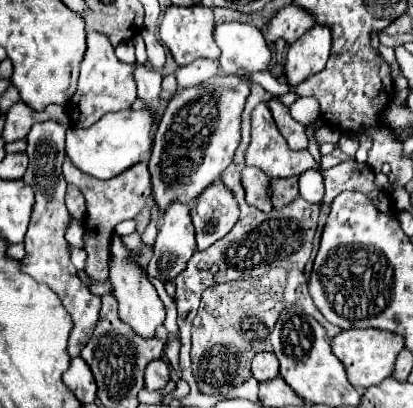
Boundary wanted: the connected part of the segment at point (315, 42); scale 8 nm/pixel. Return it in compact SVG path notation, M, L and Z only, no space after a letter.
M314 25L300 41L292 43L284 63L284 79L288 87L296 87L310 75L320 73L328 61L332 35L328 29Z

